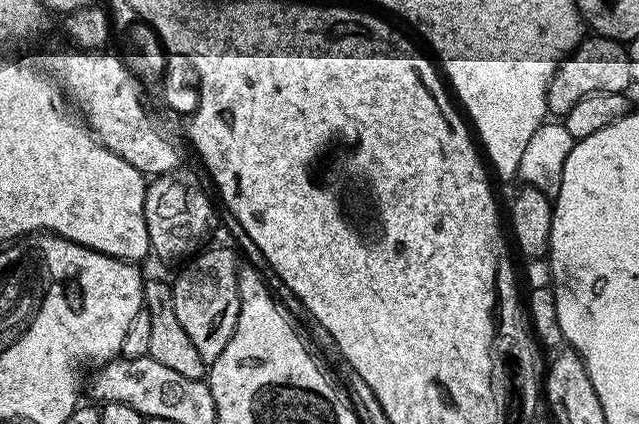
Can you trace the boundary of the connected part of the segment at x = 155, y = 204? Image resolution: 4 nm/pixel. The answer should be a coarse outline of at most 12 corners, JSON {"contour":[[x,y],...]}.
{"contour":[[171,174],[145,196],[151,252],[184,261],[213,224],[208,194]]}

